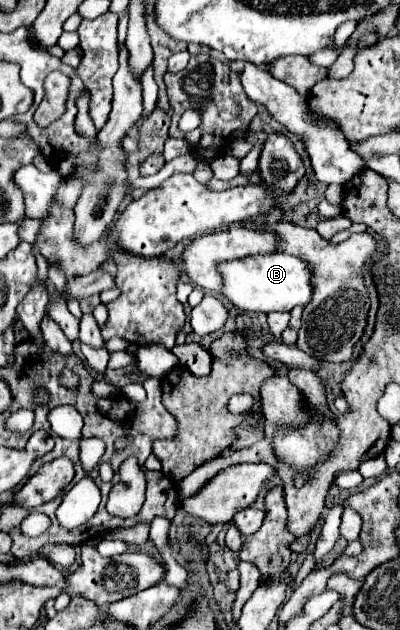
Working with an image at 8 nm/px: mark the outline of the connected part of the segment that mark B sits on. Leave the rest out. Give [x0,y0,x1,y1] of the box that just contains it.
[221,254,313,312]

